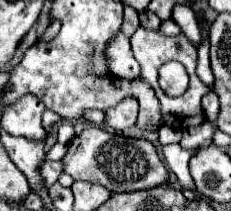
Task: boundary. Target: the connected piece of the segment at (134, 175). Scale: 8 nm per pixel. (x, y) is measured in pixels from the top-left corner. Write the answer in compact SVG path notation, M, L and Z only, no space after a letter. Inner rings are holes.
M89 127L81 135L77 135L69 143L69 151L63 163L65 173L69 173L73 179L101 185L111 193L143 191L147 187L159 187L169 181L169 173L151 141L109 133L99 127Z

